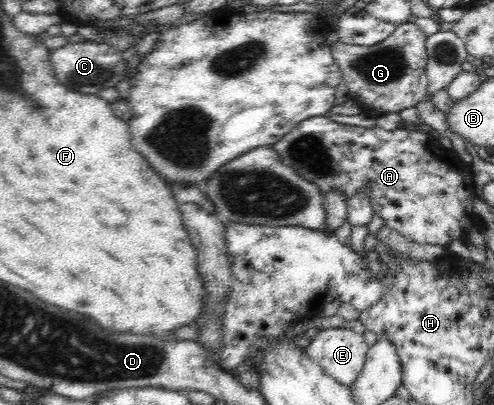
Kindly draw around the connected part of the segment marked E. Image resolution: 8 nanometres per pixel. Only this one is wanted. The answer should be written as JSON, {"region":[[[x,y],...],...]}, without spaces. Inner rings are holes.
{"region":[[[341,327],[319,330],[305,350],[334,381],[347,387],[355,383],[369,352],[363,333]]]}

